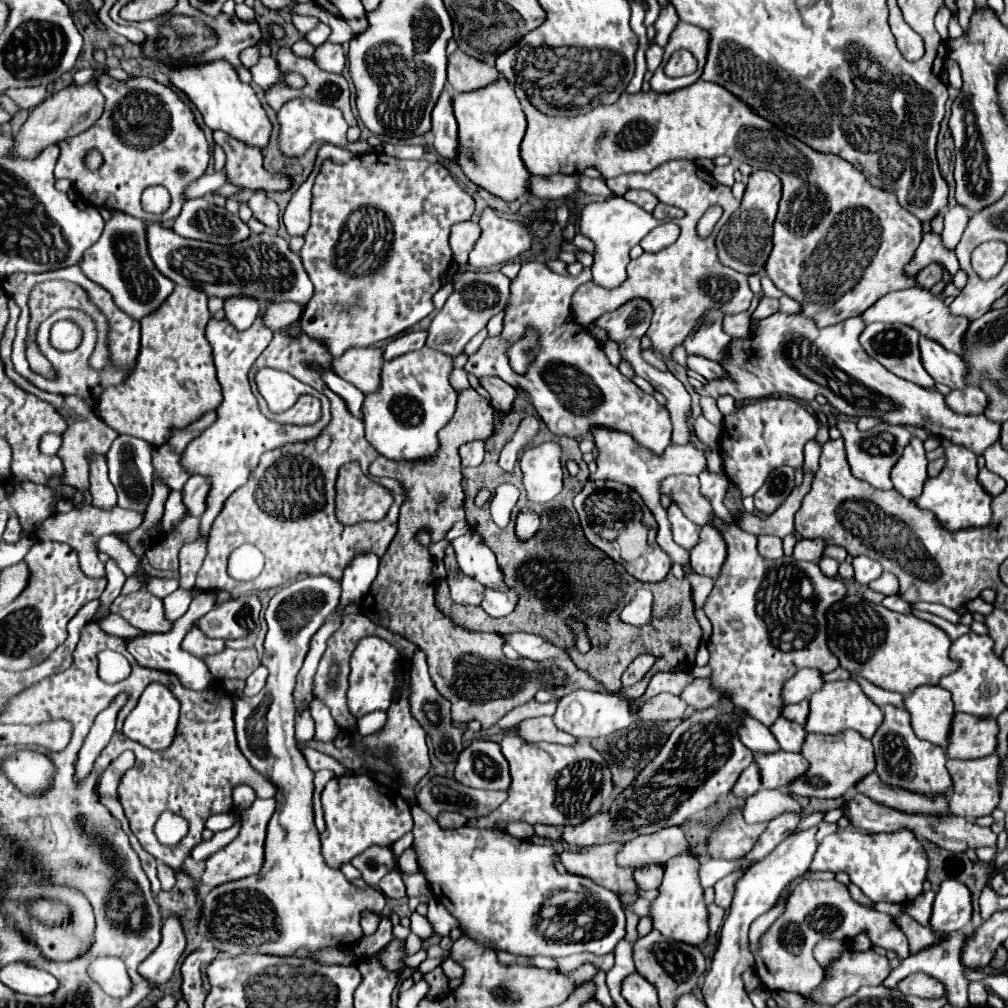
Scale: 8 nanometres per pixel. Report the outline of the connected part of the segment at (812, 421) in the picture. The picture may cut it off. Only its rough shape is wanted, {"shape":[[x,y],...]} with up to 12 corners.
{"shape":[[792,398],[724,416],[720,456],[742,496],[802,468],[818,420]]}

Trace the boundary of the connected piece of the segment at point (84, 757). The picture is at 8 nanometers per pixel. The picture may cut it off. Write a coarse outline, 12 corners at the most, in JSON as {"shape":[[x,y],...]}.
{"shape":[[126,693],[96,716],[76,762],[76,778],[86,778],[114,734],[114,718]]}

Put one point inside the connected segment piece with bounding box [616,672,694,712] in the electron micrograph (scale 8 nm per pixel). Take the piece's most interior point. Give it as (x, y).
(674, 682)

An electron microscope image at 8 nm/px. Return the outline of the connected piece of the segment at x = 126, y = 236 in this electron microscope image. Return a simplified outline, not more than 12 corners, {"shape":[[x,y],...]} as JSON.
{"shape":[[110,216],[80,268],[136,320],[174,290],[144,222]]}

